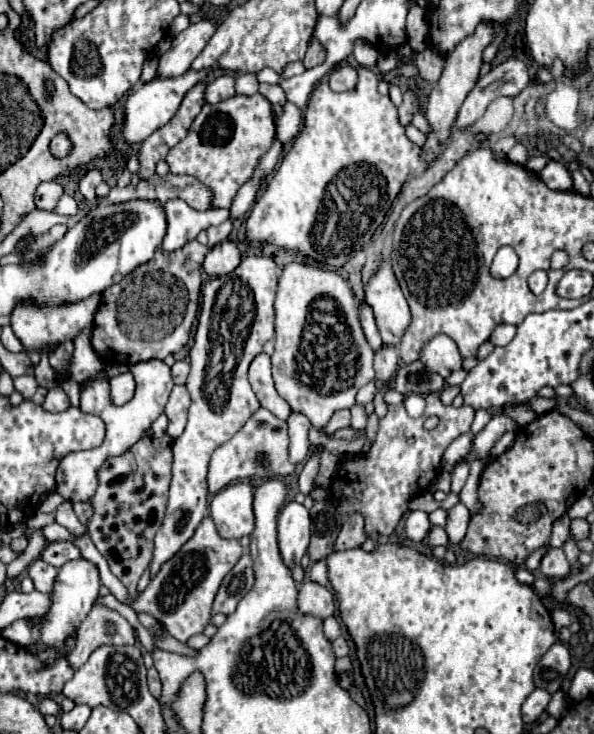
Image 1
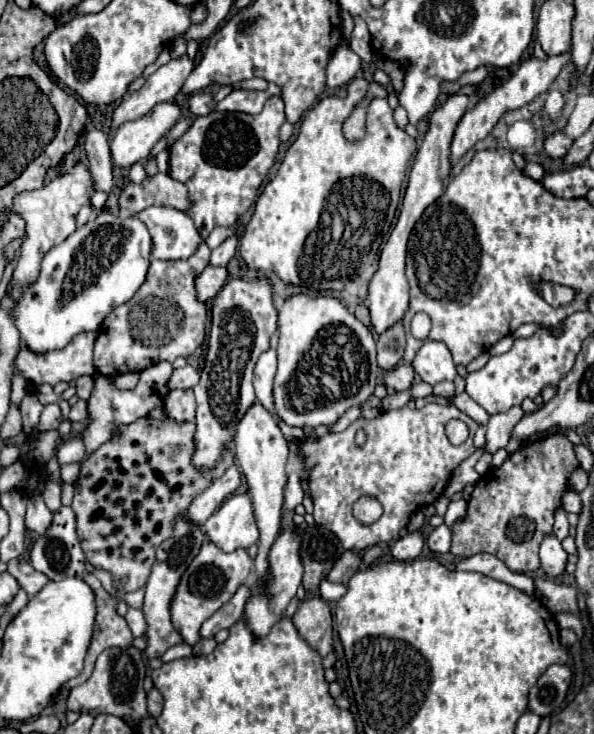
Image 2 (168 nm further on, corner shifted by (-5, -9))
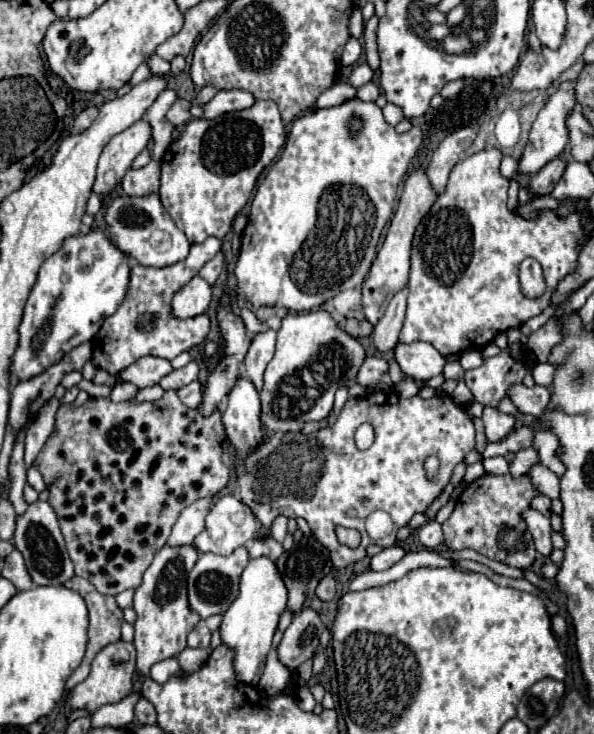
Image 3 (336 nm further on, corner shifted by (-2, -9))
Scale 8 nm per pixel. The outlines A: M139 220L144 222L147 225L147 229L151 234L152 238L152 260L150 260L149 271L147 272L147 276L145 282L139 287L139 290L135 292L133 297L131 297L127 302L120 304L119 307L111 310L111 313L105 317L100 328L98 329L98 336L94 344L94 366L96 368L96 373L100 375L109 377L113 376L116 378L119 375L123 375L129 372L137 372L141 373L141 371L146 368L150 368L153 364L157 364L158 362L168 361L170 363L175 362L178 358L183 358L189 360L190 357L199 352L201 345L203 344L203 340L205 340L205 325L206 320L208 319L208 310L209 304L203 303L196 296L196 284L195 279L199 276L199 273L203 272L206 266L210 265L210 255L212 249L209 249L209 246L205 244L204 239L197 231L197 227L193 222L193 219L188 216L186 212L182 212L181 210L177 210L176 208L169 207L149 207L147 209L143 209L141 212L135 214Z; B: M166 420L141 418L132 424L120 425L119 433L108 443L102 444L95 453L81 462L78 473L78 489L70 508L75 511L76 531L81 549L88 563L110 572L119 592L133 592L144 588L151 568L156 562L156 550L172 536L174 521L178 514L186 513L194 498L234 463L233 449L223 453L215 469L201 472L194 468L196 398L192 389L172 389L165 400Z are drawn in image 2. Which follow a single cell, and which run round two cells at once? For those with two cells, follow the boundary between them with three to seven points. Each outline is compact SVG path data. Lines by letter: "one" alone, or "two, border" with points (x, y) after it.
A: two, border (203, 241), (185, 259), (152, 259)
B: two, border (168, 417), (179, 423), (193, 423)

